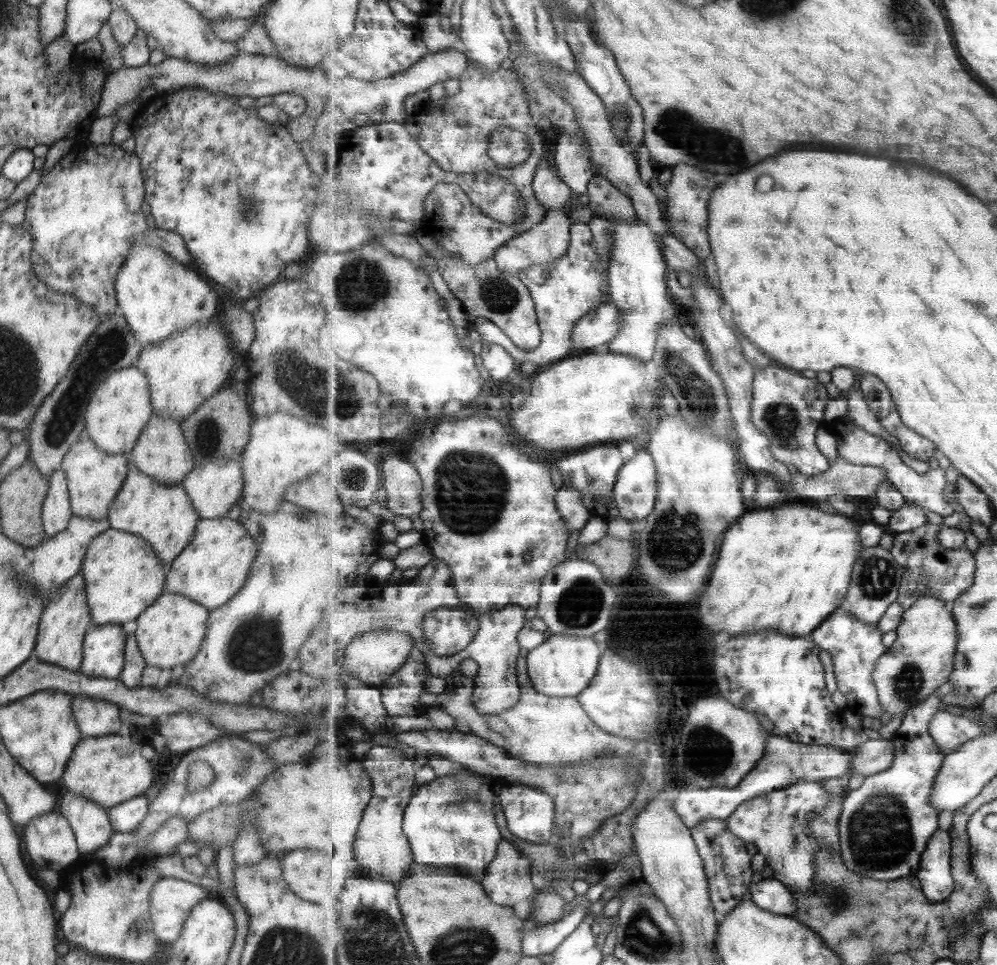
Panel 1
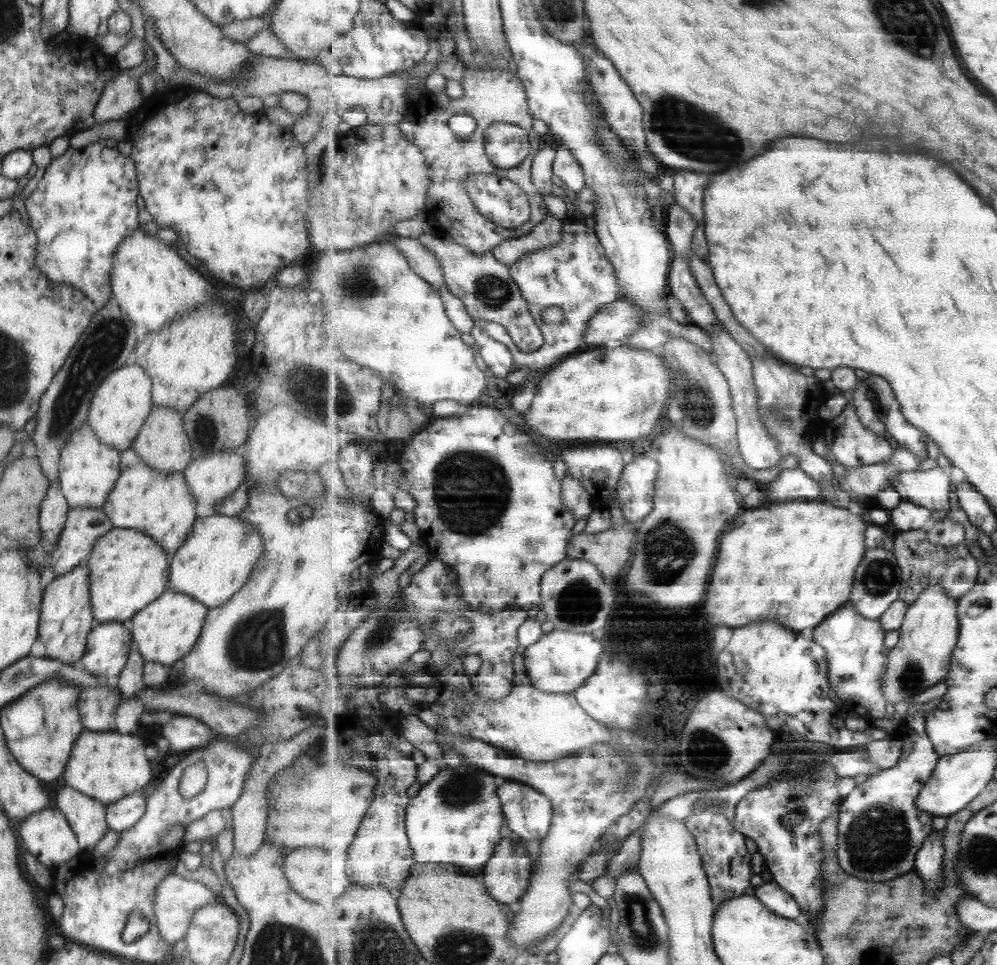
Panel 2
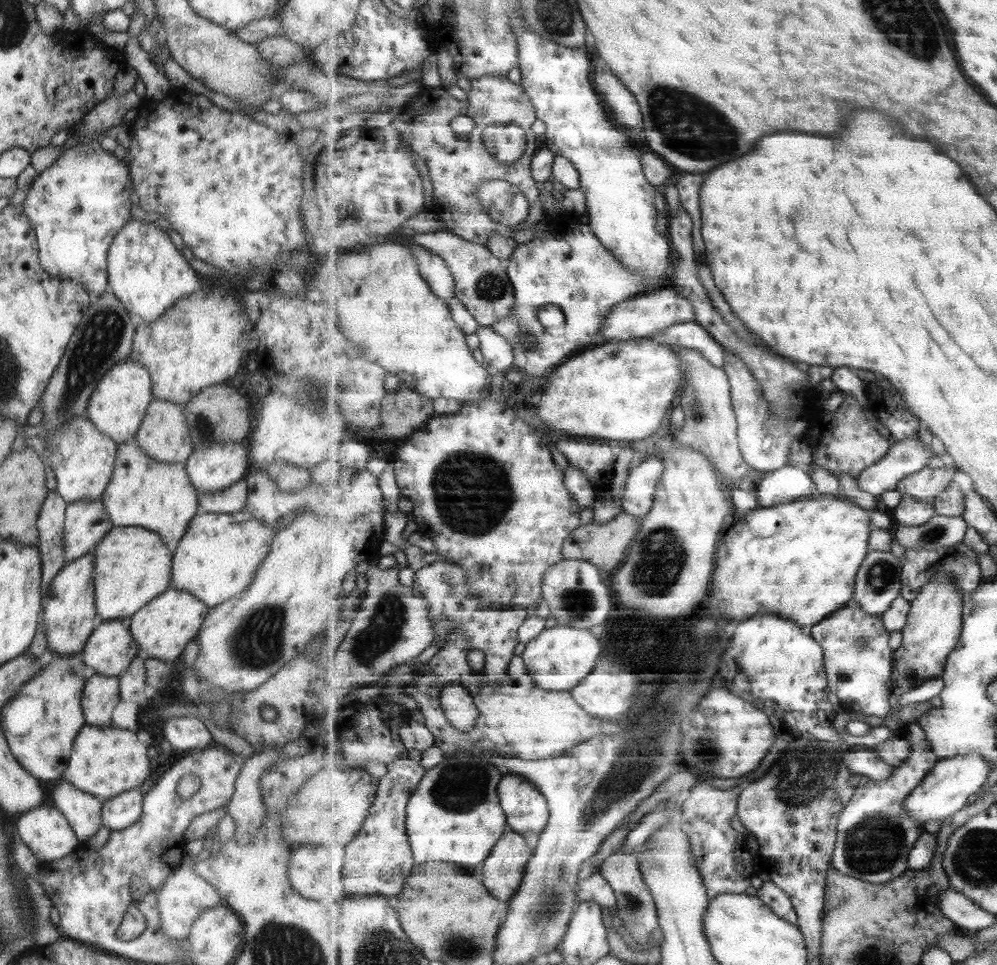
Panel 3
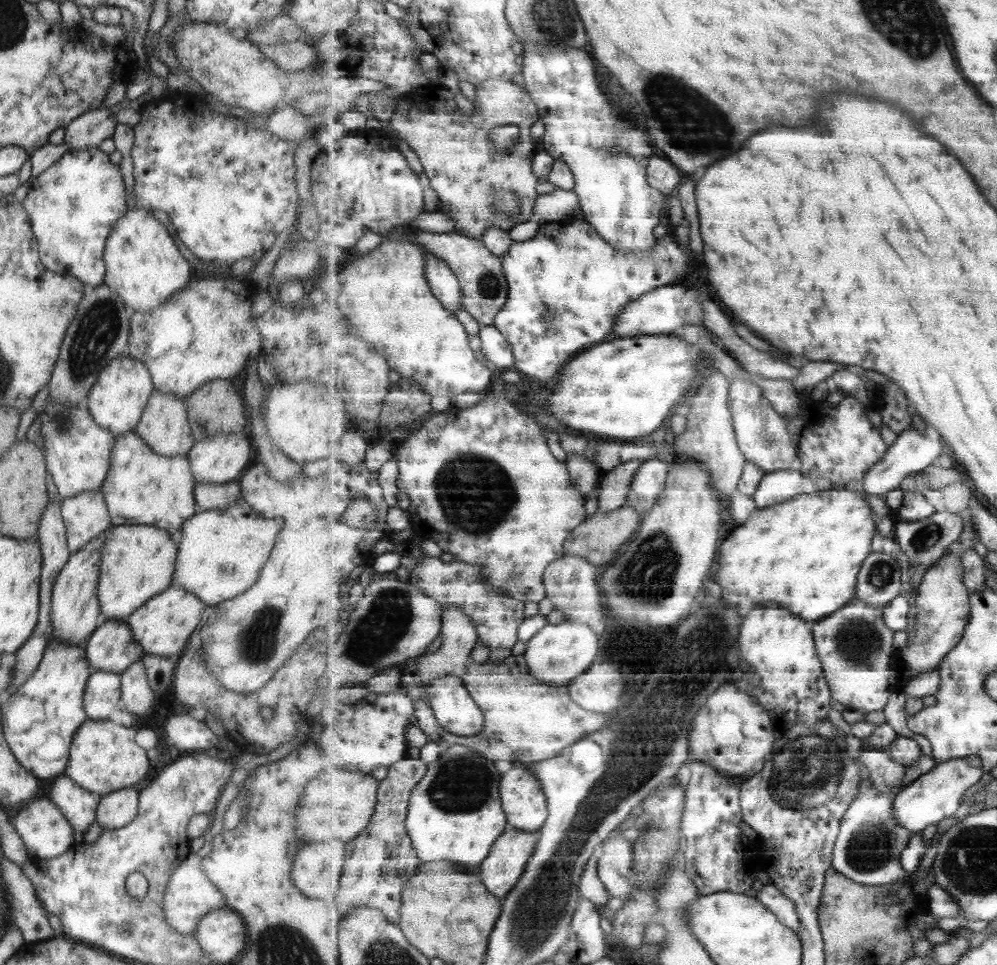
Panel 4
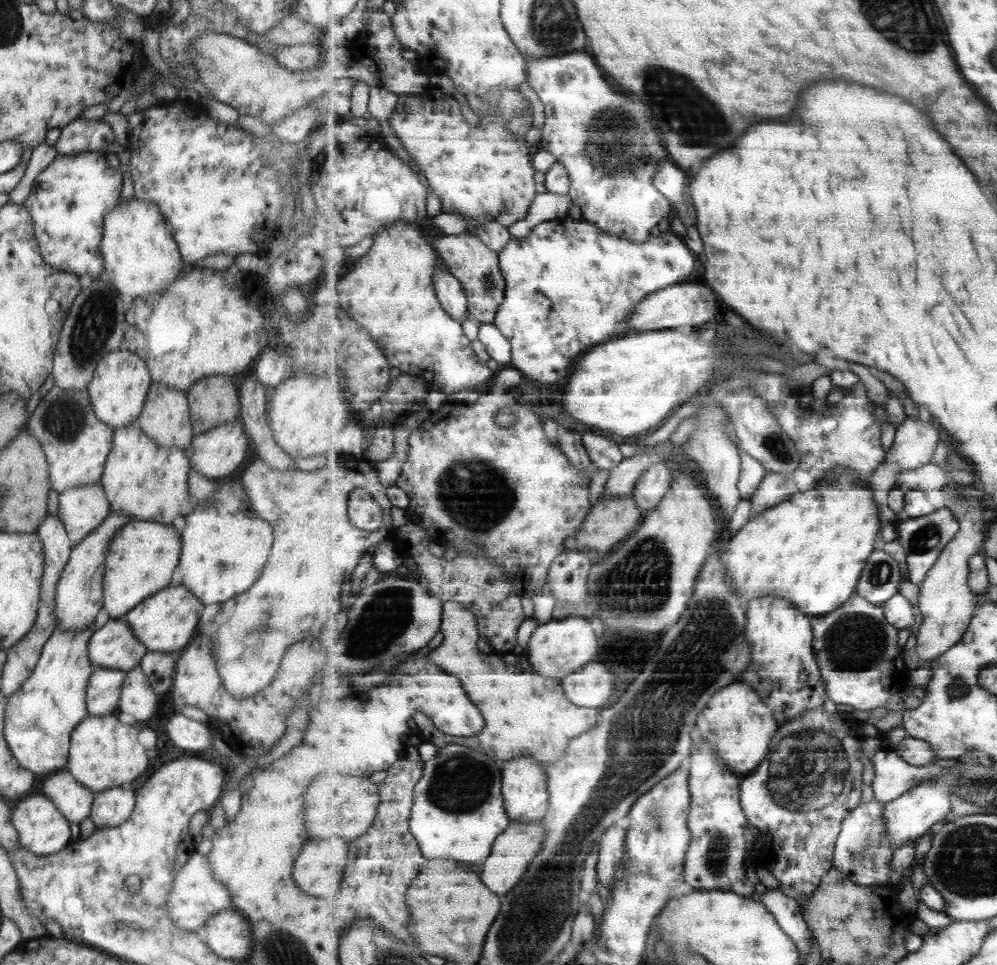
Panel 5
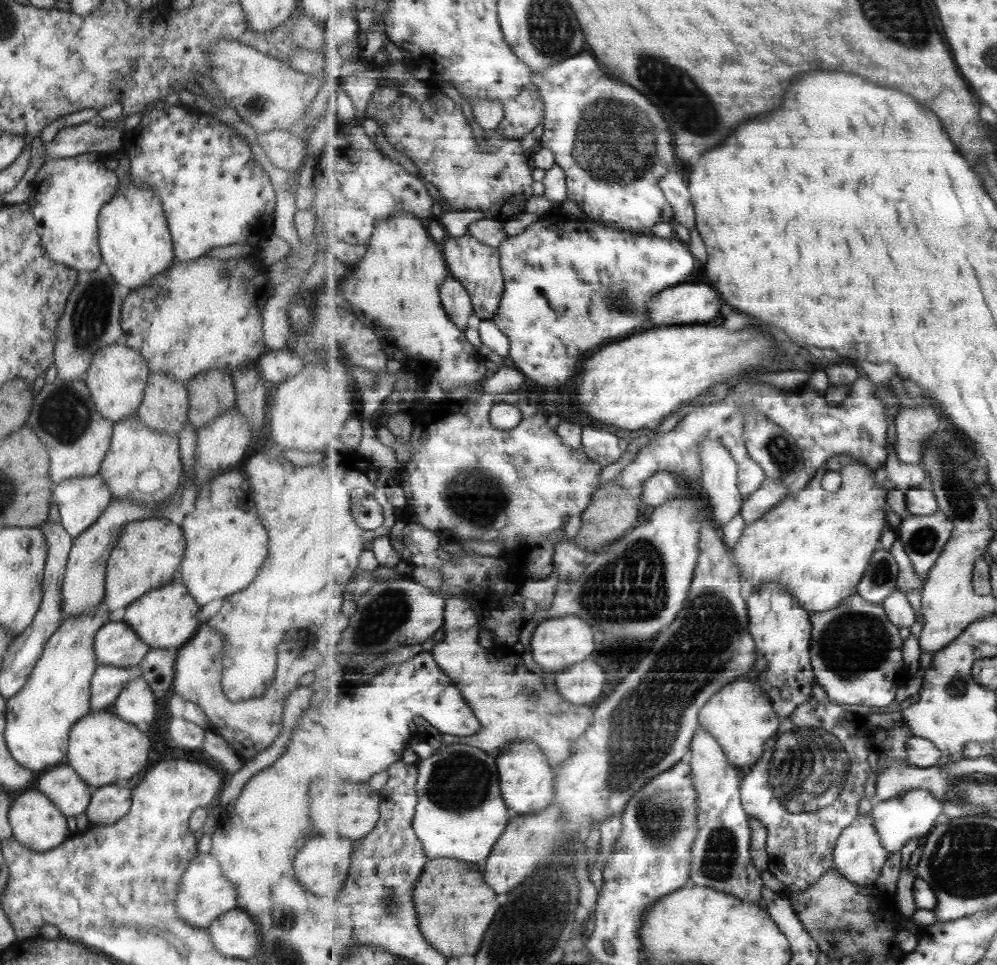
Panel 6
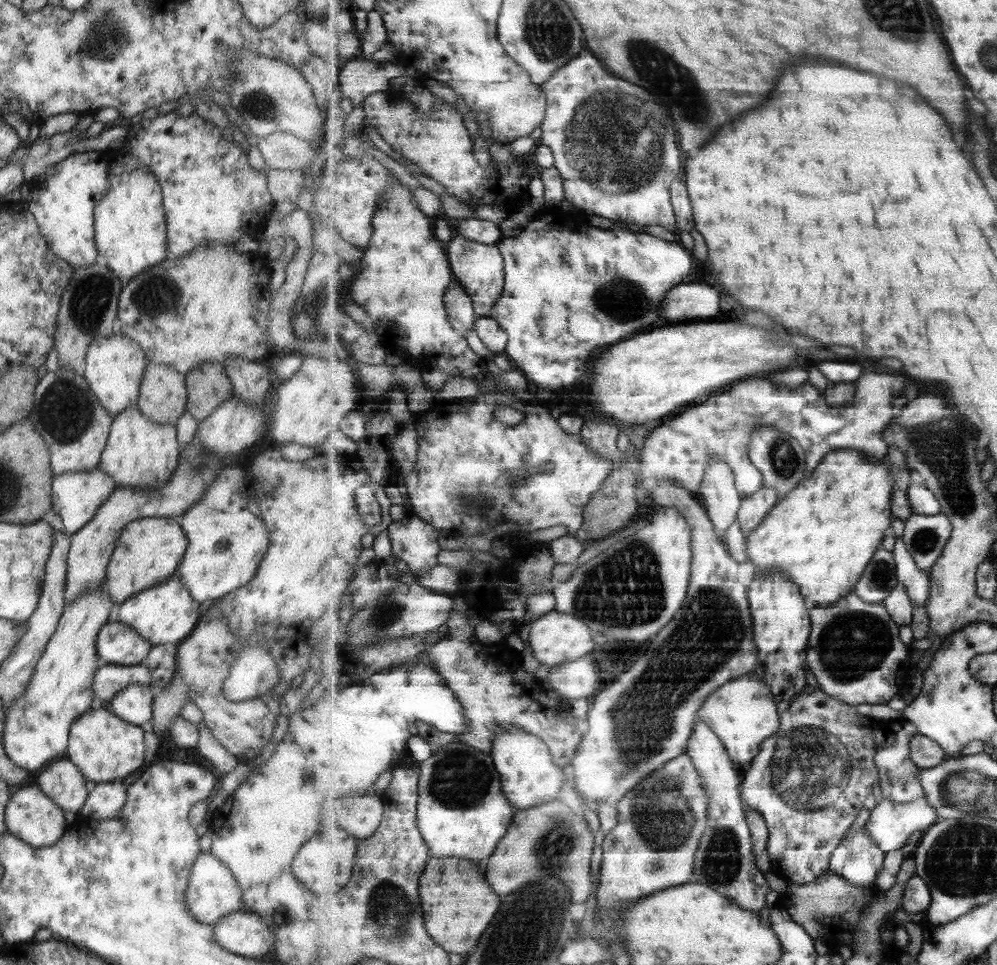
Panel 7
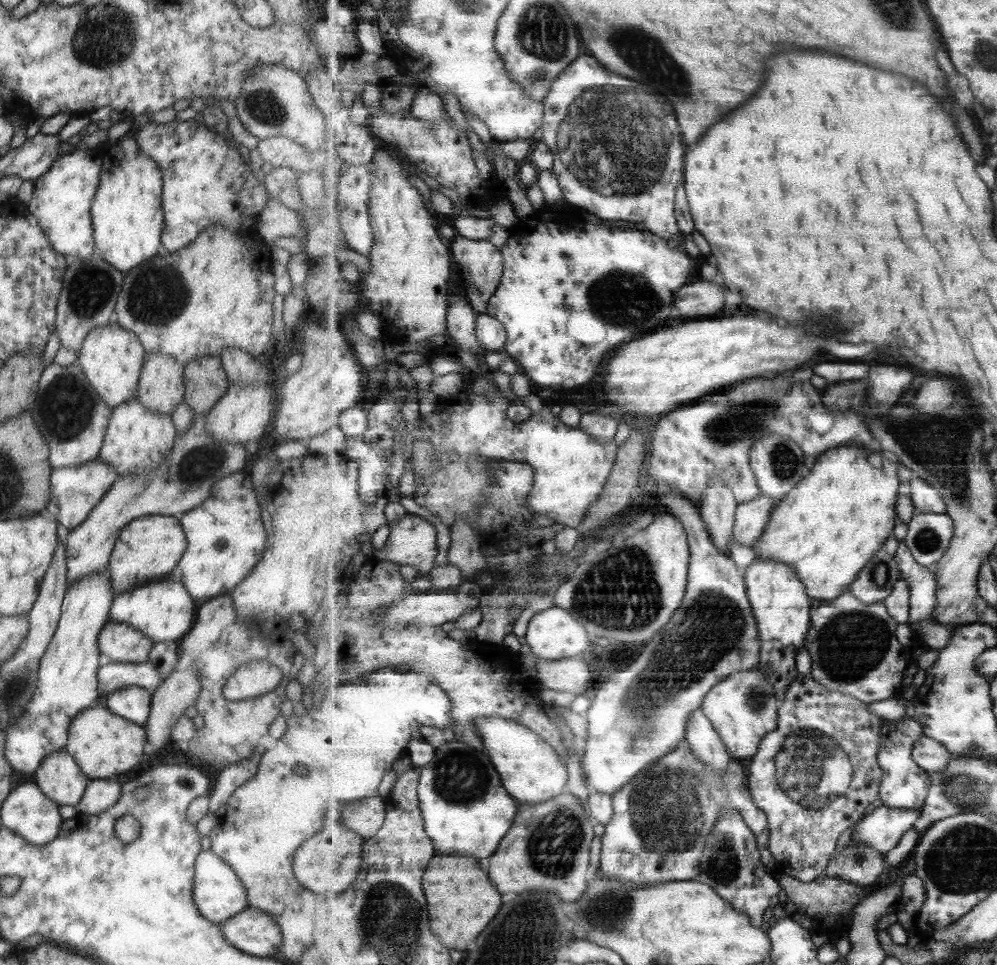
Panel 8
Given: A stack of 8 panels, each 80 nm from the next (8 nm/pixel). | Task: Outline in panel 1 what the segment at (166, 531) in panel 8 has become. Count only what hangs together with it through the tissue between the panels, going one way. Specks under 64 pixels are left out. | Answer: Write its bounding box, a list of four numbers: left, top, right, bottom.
[79,527,165,628]

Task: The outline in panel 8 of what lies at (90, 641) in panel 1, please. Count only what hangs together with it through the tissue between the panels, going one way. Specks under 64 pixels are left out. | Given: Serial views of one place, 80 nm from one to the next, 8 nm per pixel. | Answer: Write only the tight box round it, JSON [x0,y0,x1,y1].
[97,621,152,662]

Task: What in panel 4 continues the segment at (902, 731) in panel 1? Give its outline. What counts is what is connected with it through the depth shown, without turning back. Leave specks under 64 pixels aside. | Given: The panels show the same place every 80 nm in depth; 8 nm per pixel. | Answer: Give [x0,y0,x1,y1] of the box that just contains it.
[833,755,939,886]

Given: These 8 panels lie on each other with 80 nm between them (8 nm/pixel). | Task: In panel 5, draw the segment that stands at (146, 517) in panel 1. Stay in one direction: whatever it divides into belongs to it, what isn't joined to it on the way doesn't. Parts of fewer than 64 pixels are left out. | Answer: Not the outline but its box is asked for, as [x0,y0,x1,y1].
[99,423,189,524]

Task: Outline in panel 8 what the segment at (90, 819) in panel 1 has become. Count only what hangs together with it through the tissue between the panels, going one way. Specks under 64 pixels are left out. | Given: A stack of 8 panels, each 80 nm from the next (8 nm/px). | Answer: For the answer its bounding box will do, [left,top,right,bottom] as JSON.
[31,749,89,807]

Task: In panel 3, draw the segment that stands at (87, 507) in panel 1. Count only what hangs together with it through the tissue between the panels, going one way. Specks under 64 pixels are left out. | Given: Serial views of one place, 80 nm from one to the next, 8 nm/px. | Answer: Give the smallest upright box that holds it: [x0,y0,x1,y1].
[24,415,116,503]

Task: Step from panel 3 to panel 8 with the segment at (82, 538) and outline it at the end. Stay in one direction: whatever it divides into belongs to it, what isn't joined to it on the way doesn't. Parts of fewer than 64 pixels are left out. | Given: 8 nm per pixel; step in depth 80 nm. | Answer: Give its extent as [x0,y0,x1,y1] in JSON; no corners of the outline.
[45,456,117,528]

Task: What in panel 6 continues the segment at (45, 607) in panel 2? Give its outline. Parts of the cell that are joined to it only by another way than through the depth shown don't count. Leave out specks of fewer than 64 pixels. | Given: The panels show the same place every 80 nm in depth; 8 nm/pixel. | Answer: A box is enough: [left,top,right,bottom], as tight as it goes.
[61,498,154,618]

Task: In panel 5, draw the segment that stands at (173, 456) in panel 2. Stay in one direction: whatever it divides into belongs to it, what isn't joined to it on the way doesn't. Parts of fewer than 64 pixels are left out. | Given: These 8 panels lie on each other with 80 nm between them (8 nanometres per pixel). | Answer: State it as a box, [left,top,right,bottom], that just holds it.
[135,381,194,450]

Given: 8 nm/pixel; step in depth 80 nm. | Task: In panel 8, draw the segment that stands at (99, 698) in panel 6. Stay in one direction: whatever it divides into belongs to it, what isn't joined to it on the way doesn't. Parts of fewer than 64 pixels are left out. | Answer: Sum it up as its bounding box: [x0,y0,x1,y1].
[97,661,162,698]

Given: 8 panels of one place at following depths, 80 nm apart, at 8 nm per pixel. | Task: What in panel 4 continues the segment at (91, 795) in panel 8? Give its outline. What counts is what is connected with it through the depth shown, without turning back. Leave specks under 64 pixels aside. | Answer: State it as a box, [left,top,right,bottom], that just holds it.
[95,787,138,829]

